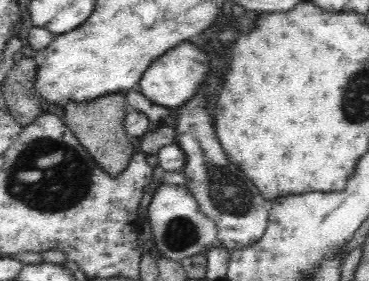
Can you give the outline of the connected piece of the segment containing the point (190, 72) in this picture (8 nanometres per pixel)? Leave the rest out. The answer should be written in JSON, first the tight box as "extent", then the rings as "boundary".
{"extent":[138,41,209,107],"boundary":[[[189,41],[181,42],[170,49],[144,71],[138,83],[142,87],[142,94],[153,103],[165,107],[179,107],[193,99],[201,91],[201,83],[209,77],[209,57],[201,47]]]}

